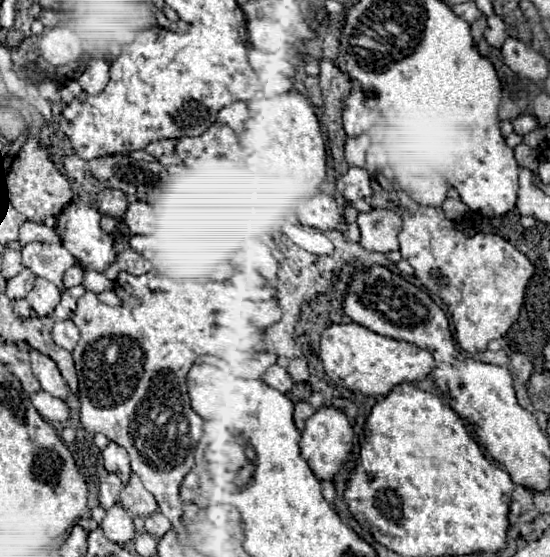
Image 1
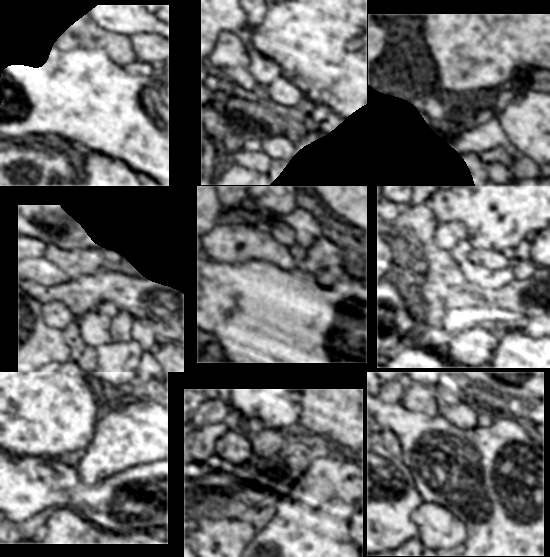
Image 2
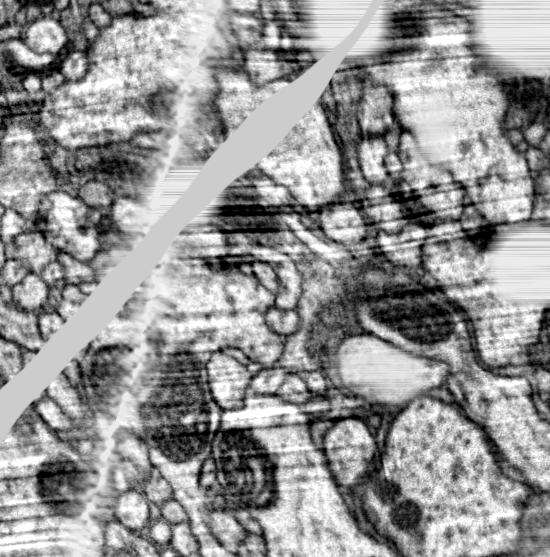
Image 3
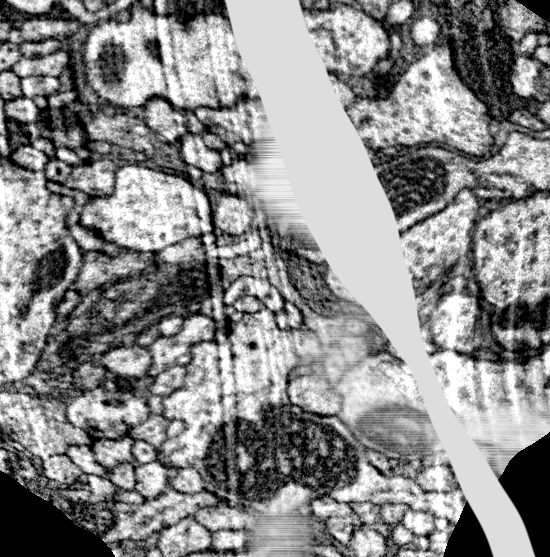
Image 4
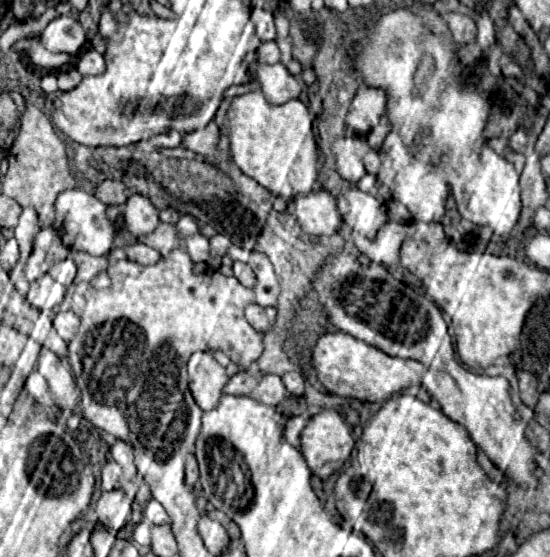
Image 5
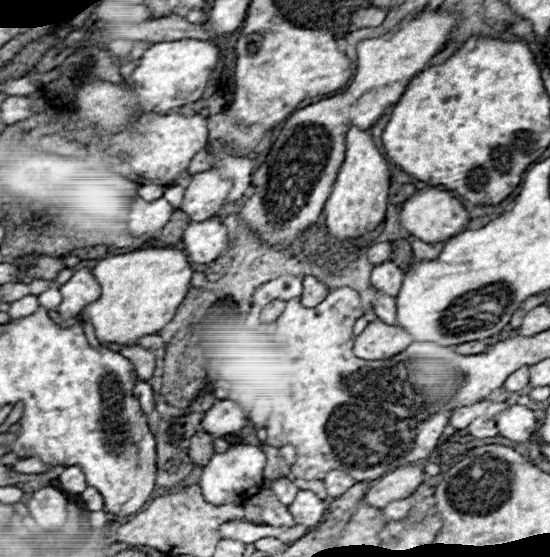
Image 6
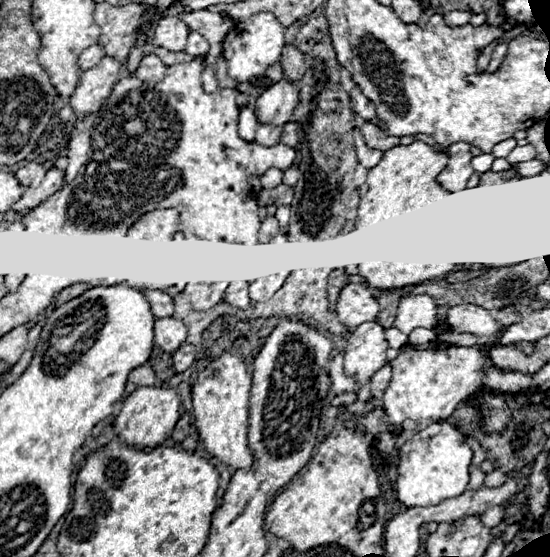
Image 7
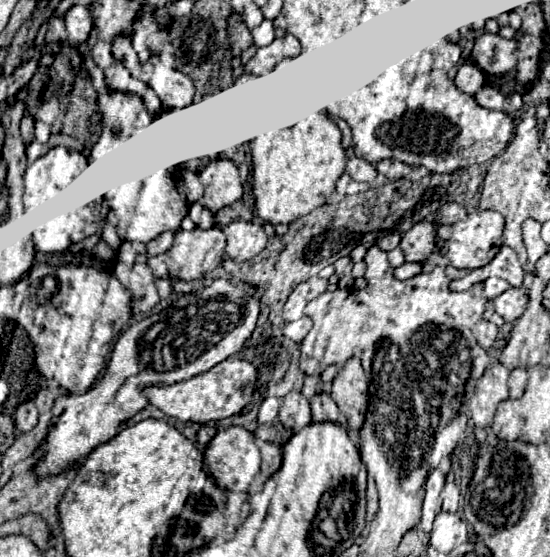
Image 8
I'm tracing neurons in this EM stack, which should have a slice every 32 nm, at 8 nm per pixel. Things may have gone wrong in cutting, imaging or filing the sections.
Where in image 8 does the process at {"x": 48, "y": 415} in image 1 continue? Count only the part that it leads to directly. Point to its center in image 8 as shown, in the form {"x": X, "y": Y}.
{"x": 516, "y": 380}

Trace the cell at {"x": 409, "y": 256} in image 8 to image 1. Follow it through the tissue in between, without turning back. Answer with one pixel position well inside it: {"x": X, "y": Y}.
{"x": 140, "y": 218}

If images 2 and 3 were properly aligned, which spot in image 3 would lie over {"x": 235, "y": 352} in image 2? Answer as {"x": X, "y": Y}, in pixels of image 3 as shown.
{"x": 501, "y": 102}

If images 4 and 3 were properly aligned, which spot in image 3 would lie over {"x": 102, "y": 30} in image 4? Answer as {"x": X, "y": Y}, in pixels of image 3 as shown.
{"x": 420, "y": 7}

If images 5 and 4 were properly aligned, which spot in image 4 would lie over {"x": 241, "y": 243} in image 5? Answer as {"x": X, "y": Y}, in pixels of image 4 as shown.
{"x": 221, "y": 289}

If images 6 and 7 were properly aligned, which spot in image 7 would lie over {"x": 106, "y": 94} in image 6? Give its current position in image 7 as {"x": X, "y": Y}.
{"x": 494, "y": 422}

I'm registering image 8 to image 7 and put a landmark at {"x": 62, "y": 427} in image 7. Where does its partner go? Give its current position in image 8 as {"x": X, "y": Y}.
{"x": 261, "y": 544}

